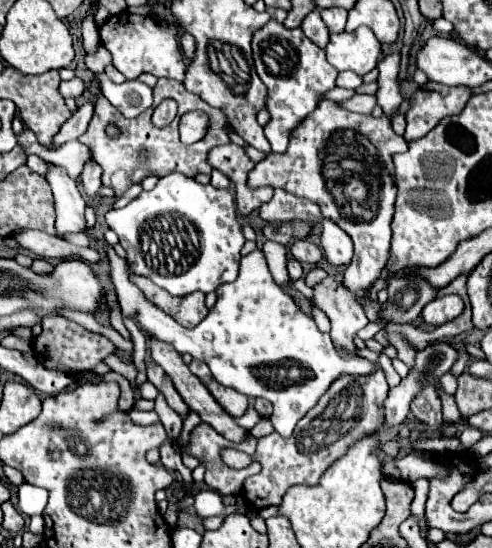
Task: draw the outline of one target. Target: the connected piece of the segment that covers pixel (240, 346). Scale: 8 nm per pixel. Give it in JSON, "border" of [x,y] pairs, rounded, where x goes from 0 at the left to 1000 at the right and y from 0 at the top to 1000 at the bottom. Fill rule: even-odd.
{"border":[[[187,429],[187,440],[195,451],[211,454],[220,480],[224,480],[224,505],[232,513],[236,535],[240,535],[240,553],[248,560],[248,575],[264,578],[280,589],[280,597],[301,611],[313,615],[321,622],[346,626],[362,644],[386,644],[394,655],[407,655],[415,662],[423,662],[431,684],[439,688],[443,699],[472,706],[504,724],[537,724],[557,739],[557,754],[553,754],[553,776],[557,783],[573,794],[573,797],[589,797],[602,772],[626,754],[626,746],[634,746],[646,728],[663,717],[663,710],[671,706],[671,699],[707,681],[707,684],[748,684],[760,677],[760,666],[748,655],[695,655],[667,608],[654,608],[638,582],[630,575],[622,575],[602,553],[598,546],[553,513],[553,502],[541,487],[541,473],[533,465],[533,458],[512,458],[500,469],[492,469],[488,476],[488,498],[484,509],[459,520],[447,520],[439,527],[443,549],[439,557],[427,564],[423,578],[415,578],[398,597],[378,600],[366,589],[358,589],[354,582],[346,582],[341,571],[333,571],[329,564],[321,564],[313,553],[305,553],[297,546],[297,538],[264,513],[264,495],[260,495],[260,480],[256,473],[240,469],[232,451],[224,451],[211,436],[195,436]]]}

